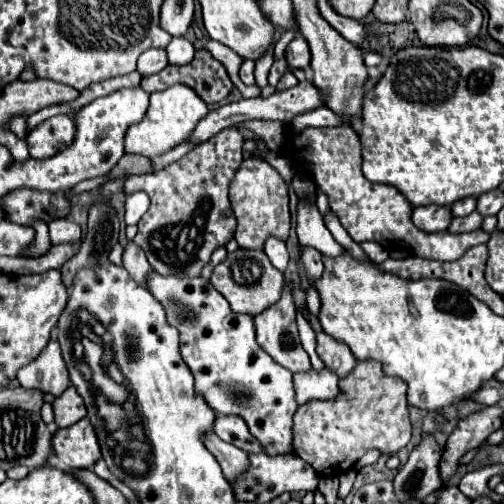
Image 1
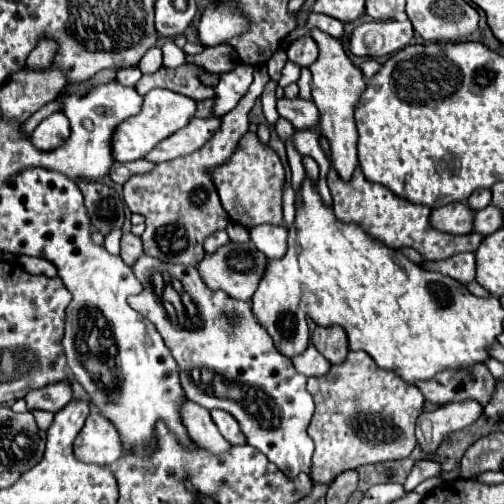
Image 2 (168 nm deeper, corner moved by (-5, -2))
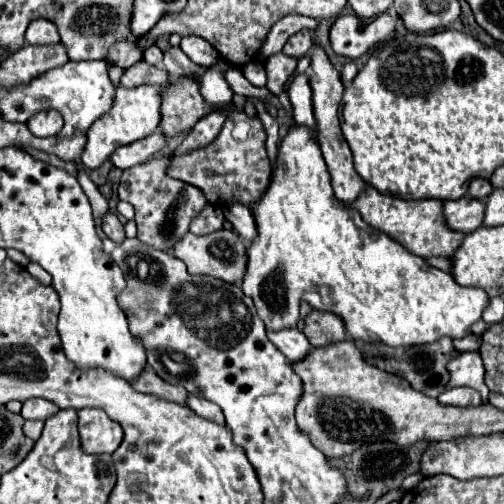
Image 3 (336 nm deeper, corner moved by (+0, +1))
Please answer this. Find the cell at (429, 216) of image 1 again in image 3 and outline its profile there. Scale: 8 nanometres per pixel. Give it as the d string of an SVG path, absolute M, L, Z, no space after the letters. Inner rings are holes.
M462 196L458 200L448 200L444 202L444 218L448 228L470 234L482 224L484 202L472 200L468 196Z

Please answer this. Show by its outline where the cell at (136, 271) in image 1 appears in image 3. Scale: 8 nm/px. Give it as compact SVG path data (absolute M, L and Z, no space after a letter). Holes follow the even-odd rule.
M108 212L106 216L104 216L104 222L102 222L102 230L104 230L104 234L112 240L112 242L116 242L116 244L122 244L122 240L126 240L126 234L124 234L124 226L120 224L120 220L112 214L112 212Z

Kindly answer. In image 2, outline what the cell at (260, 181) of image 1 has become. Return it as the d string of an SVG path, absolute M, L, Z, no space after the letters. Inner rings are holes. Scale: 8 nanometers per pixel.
M247 131L239 141L235 153L229 157L229 163L225 161L223 165L211 171L211 179L217 187L221 205L231 221L241 223L247 229L261 223L271 223L271 225L283 223L281 193L285 183L285 169L277 153L269 145L261 143L257 133Z

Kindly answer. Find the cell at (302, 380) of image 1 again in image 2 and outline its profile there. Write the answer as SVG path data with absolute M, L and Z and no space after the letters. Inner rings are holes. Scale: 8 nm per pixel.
M309 345L303 355L293 357L291 361L293 361L293 365L297 365L297 371L307 377L321 377L331 367L331 363L313 345Z

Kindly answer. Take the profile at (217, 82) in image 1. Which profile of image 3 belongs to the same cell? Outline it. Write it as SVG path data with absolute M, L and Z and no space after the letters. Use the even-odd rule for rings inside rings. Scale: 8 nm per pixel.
M146 60L136 62L134 66L130 66L122 80L120 86L124 88L136 88L142 84L152 84L152 86L160 86L160 88L168 88L170 86L170 76L164 68L160 66L150 66Z

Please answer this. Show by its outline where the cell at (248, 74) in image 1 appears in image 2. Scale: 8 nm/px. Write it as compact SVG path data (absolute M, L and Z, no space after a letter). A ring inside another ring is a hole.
M239 63L233 71L223 73L219 85L215 87L215 105L213 105L213 115L223 117L229 113L239 99L247 93L249 85L253 83L253 67Z

